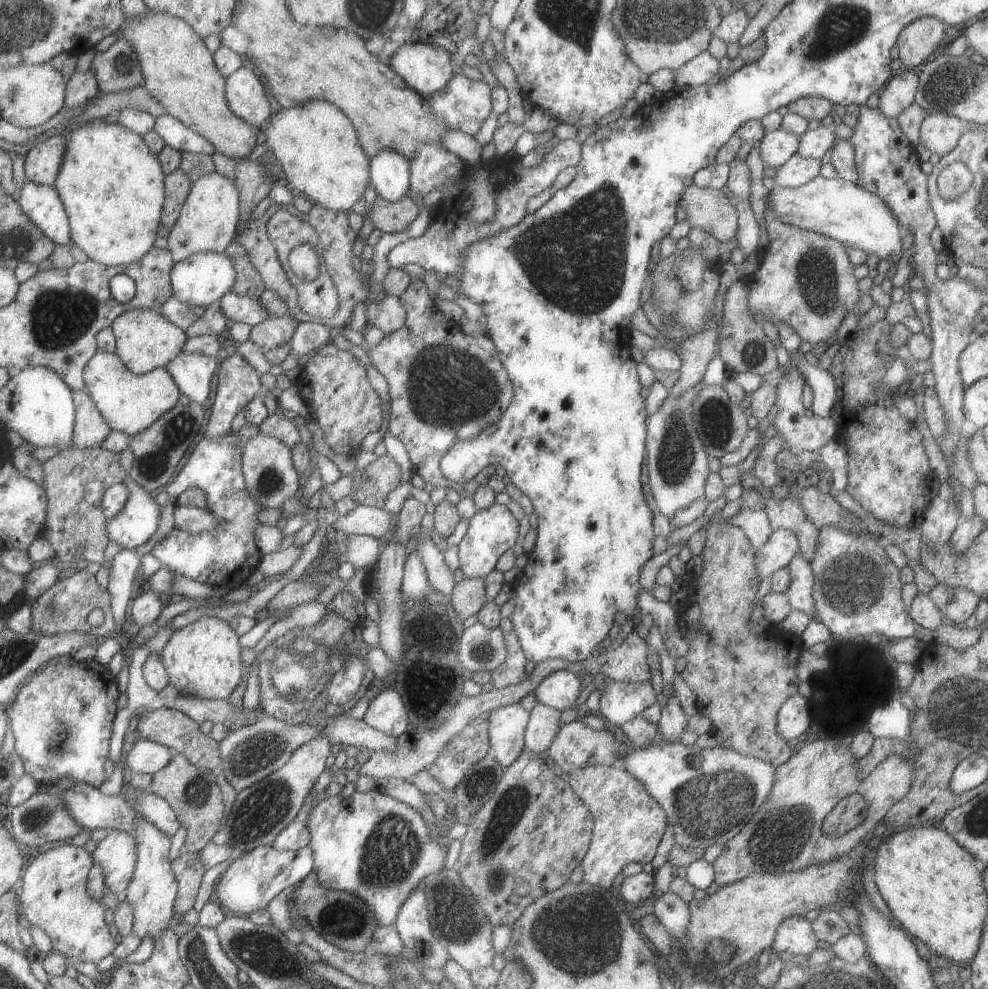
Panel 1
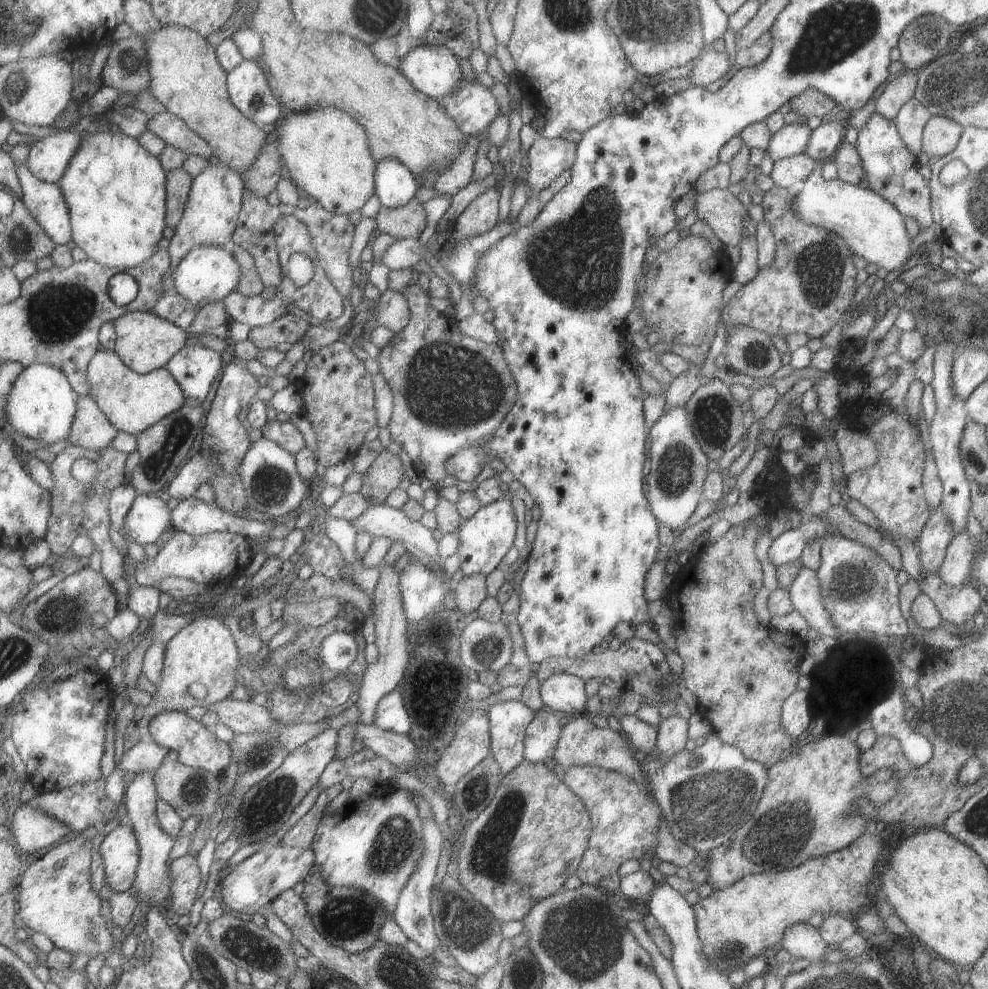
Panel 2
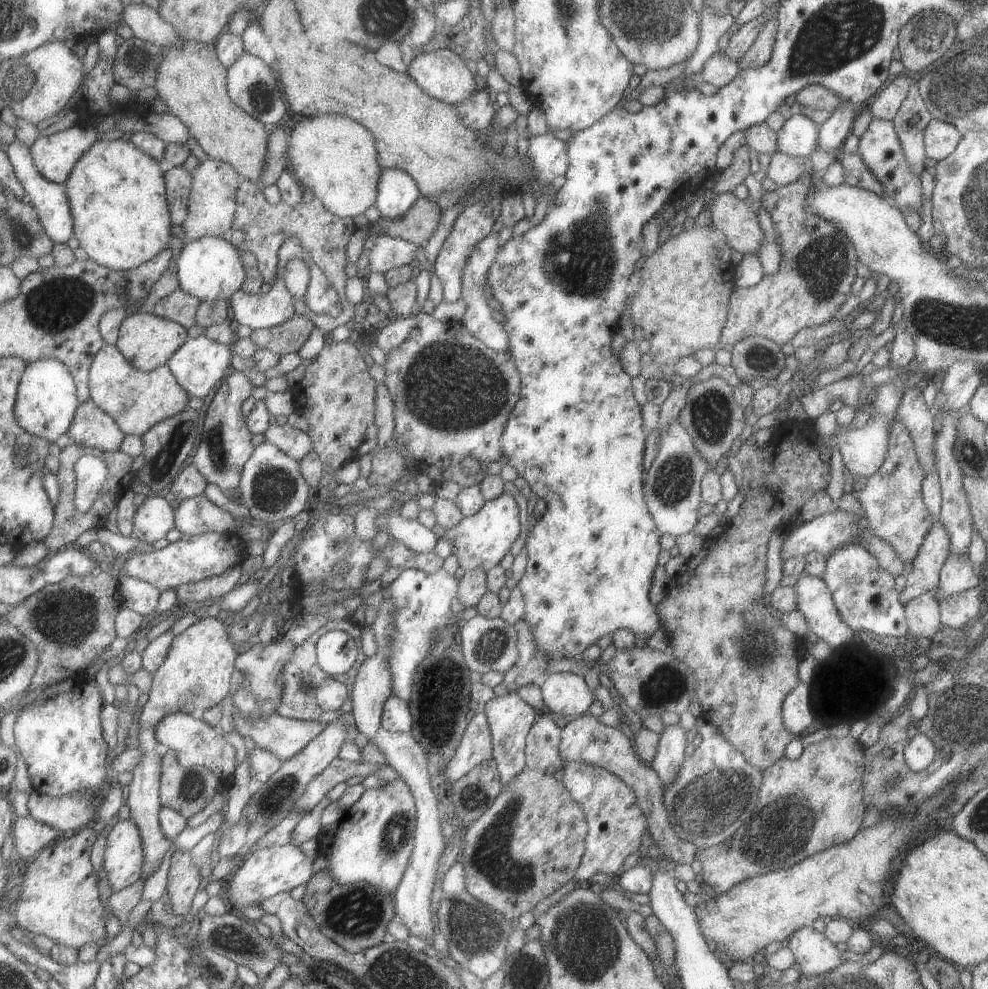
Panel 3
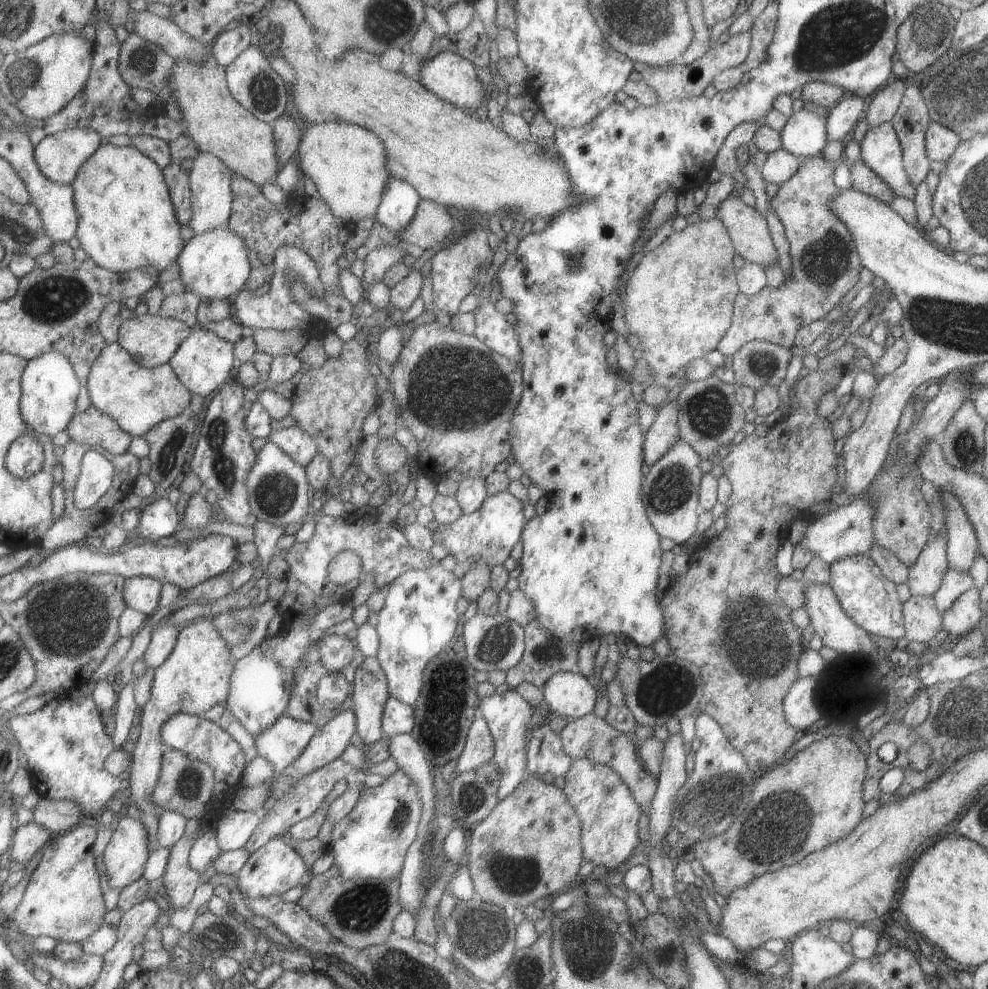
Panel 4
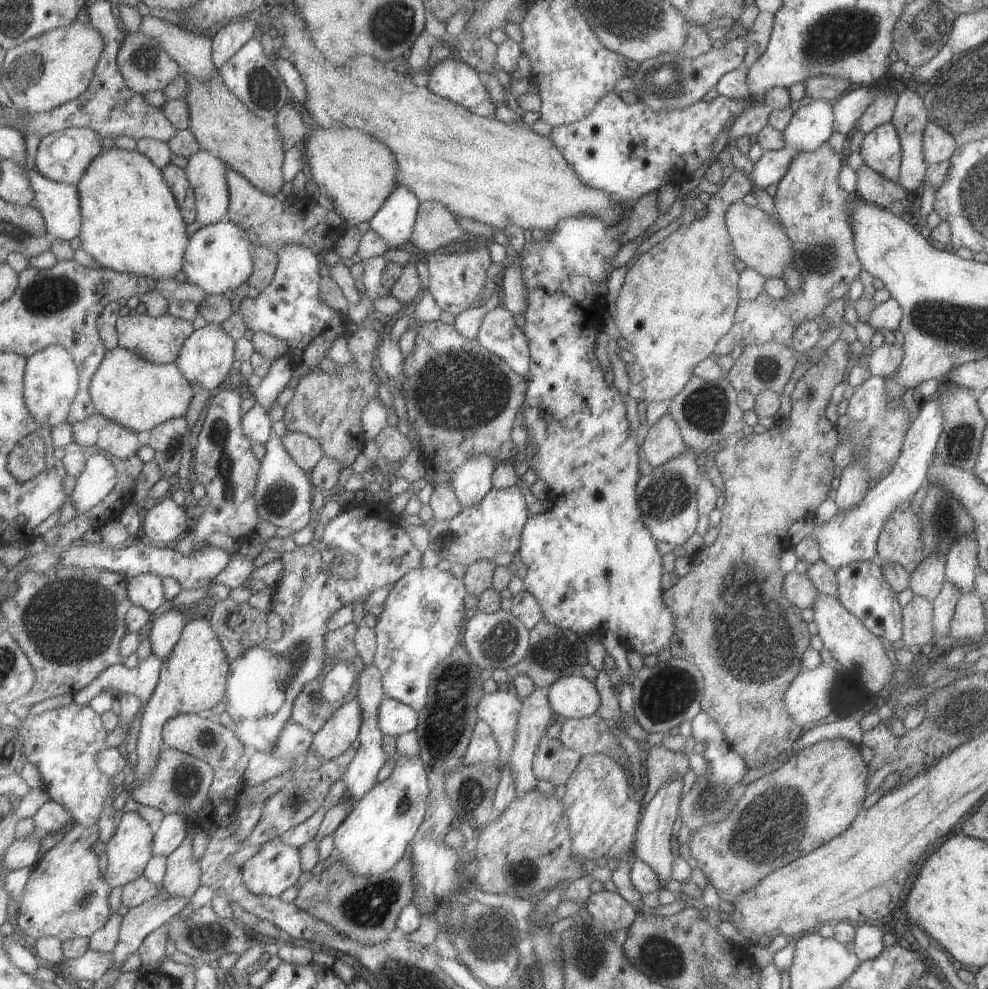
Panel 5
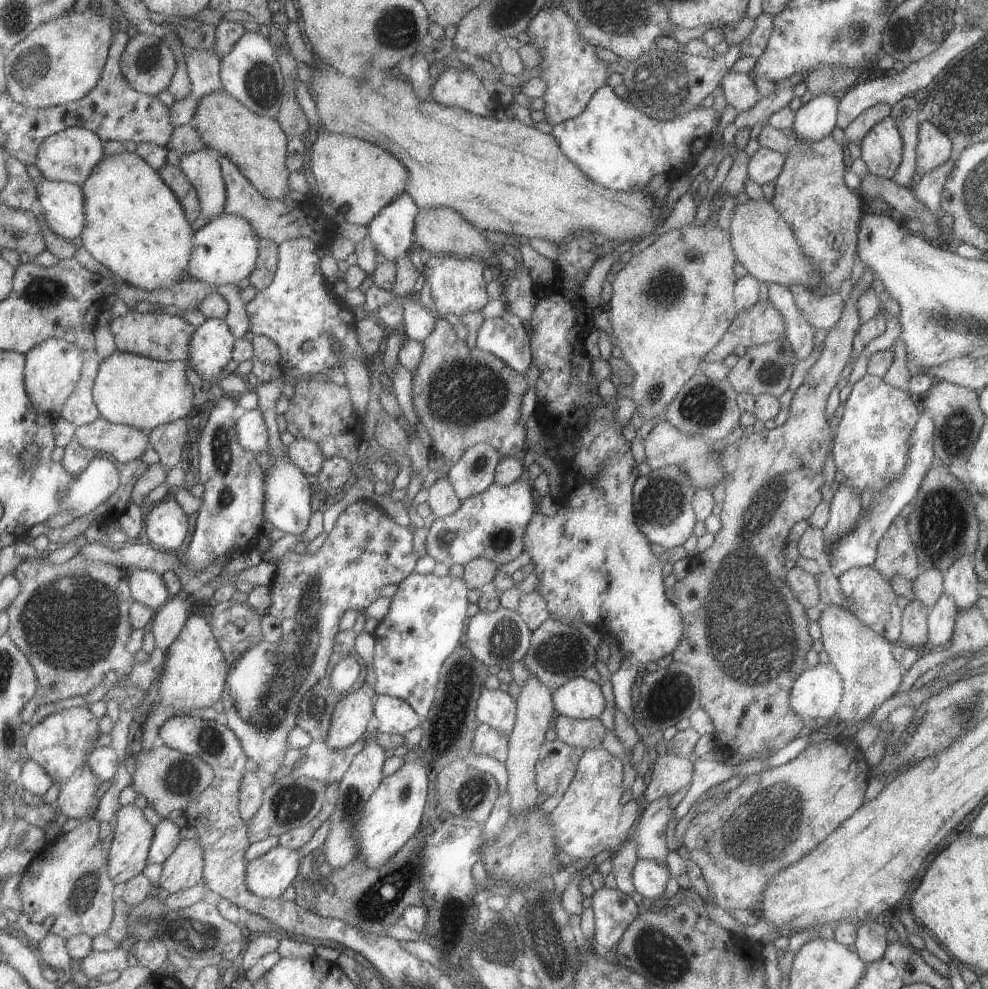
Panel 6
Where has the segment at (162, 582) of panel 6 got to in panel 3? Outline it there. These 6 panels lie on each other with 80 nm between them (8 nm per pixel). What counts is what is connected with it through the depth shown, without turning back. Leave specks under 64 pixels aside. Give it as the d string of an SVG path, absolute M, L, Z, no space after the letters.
M126 575L121 576L121 585L124 607L147 617L157 613L162 591L155 584Z

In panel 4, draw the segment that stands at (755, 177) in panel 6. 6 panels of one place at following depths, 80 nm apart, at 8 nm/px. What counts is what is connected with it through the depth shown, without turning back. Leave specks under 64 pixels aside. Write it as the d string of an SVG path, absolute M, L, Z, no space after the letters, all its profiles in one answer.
M782 149L769 153L759 169L760 176L765 183L781 186L796 174L802 160L802 156L791 155Z

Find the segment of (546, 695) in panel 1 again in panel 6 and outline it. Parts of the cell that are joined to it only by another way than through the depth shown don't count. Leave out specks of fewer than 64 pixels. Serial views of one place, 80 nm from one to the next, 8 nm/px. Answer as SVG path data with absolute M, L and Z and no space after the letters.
M575 677L552 691L555 716L597 719L606 702L600 685L584 677Z

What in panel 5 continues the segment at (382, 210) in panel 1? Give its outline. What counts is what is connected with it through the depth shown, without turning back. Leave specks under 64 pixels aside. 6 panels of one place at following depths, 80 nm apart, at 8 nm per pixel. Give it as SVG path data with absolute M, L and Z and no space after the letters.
M442 202L420 203L418 217L410 242L421 253L437 252L439 248L465 240L465 231L455 220L454 212Z

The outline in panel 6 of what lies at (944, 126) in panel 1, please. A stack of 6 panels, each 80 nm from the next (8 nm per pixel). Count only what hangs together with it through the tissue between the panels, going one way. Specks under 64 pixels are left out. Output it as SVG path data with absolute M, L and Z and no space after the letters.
M922 121L918 126L916 165L919 175L943 164L950 158L952 142L934 124Z

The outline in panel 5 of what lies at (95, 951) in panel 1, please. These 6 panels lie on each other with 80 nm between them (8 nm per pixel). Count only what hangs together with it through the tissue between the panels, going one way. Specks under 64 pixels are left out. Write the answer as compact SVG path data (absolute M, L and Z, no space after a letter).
M75 823L58 844L54 843L45 847L41 855L42 860L35 866L27 883L19 913L13 917L19 935L27 938L30 942L44 936L57 937L66 941L79 937L89 938L107 924L115 910L109 906L111 885L106 881L105 875L101 874L99 854L93 851L97 842L101 842L98 824L86 827Z

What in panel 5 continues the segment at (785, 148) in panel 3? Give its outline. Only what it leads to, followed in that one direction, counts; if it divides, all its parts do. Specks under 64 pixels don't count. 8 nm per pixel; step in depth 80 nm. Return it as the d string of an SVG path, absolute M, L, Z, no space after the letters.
M821 99L800 106L780 132L786 147L795 152L817 150L832 135L832 105Z

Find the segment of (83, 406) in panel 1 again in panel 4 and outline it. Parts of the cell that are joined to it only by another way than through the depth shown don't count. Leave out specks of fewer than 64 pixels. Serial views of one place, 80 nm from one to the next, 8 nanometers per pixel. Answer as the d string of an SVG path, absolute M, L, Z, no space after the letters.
M95 405L77 413L67 432L73 441L107 449L109 454L116 455L127 453L135 438L124 430L116 418L101 412Z

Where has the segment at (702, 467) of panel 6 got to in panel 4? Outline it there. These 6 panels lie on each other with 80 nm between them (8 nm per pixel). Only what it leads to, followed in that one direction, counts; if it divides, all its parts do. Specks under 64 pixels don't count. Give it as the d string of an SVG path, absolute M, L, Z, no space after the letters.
M675 399L656 409L653 424L642 440L642 459L647 466L650 467L679 437L677 417L678 406Z

